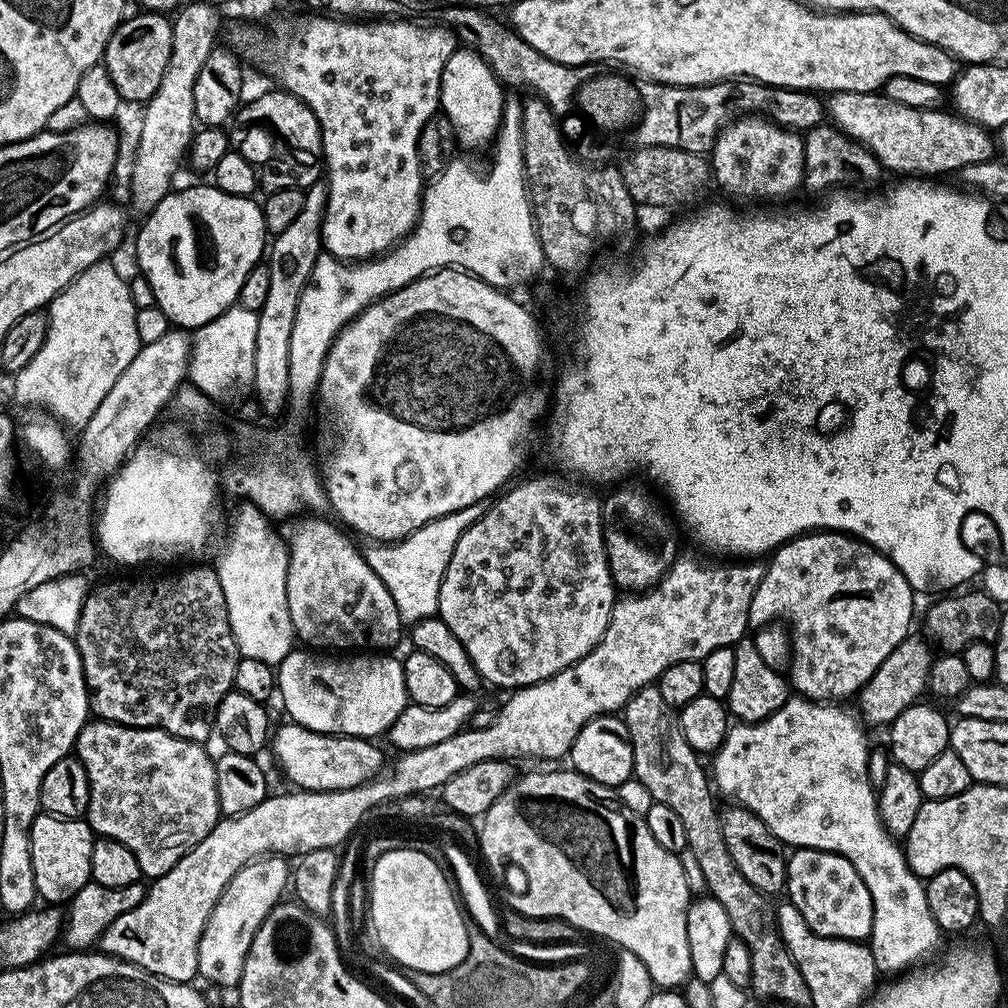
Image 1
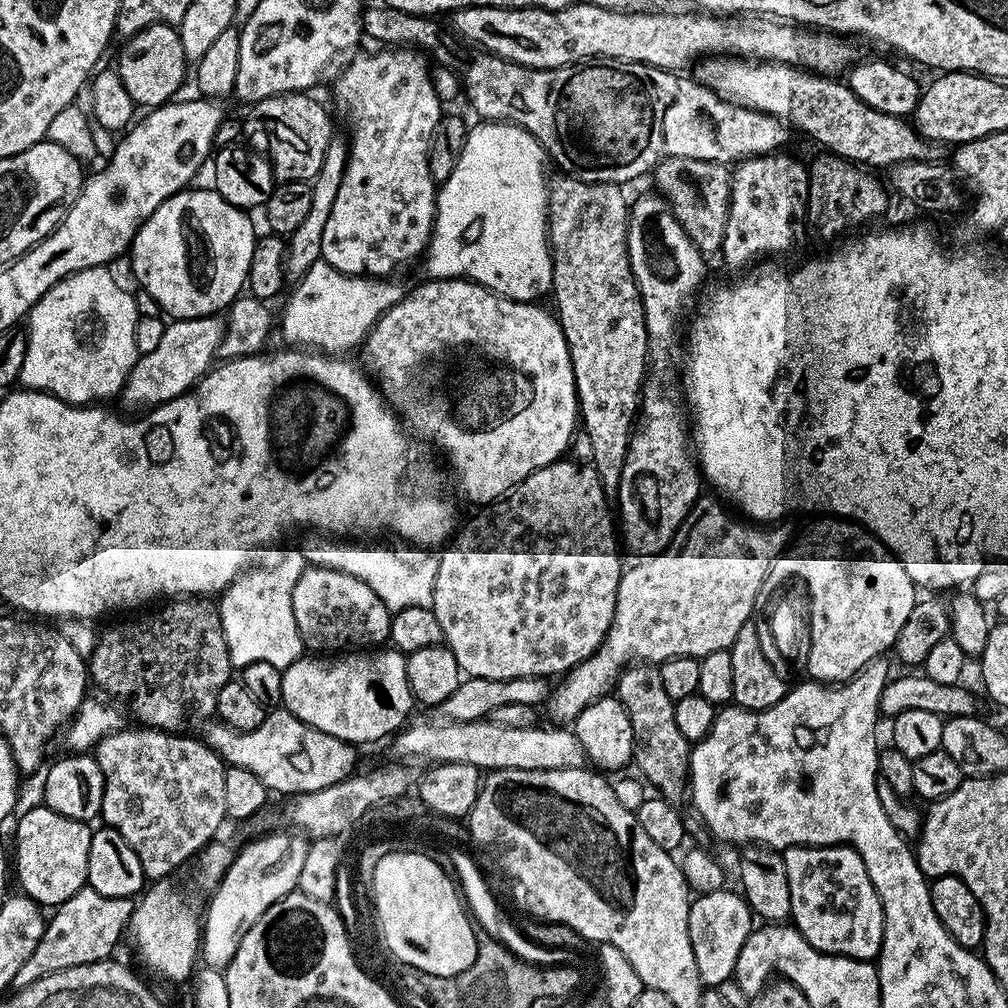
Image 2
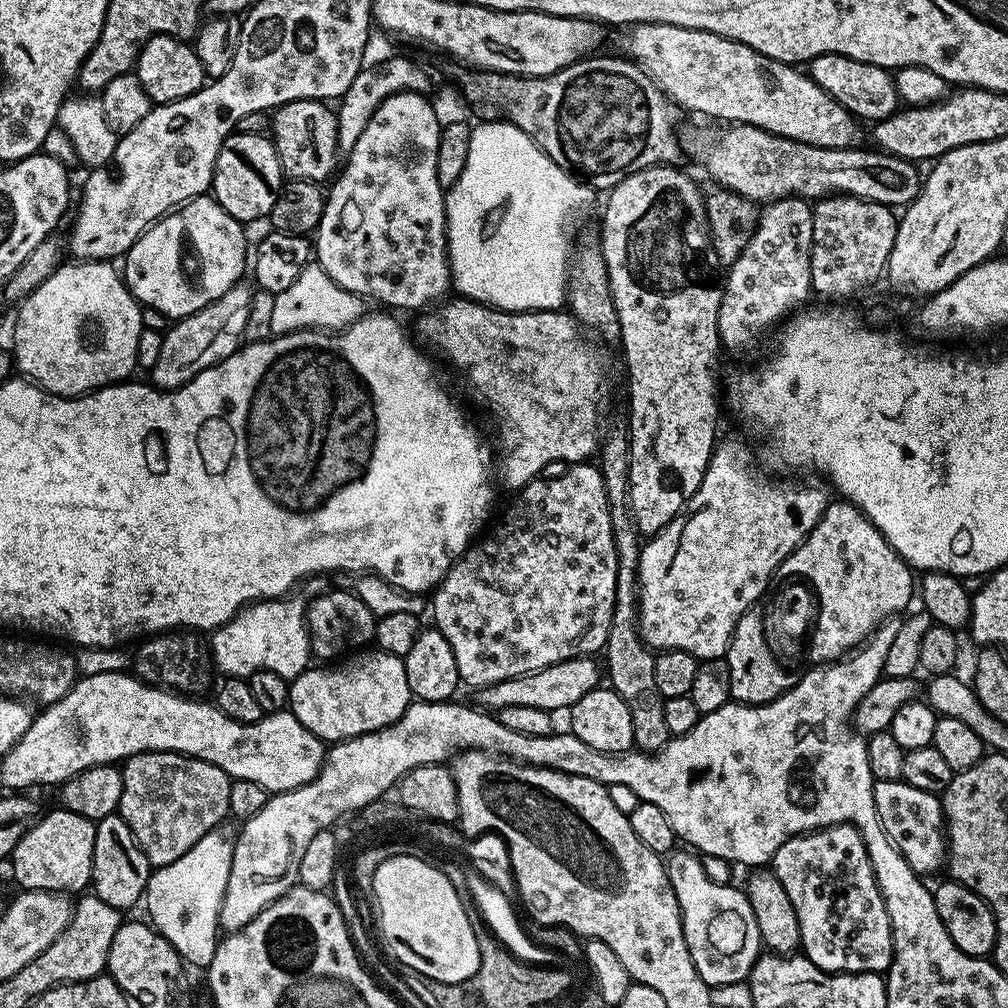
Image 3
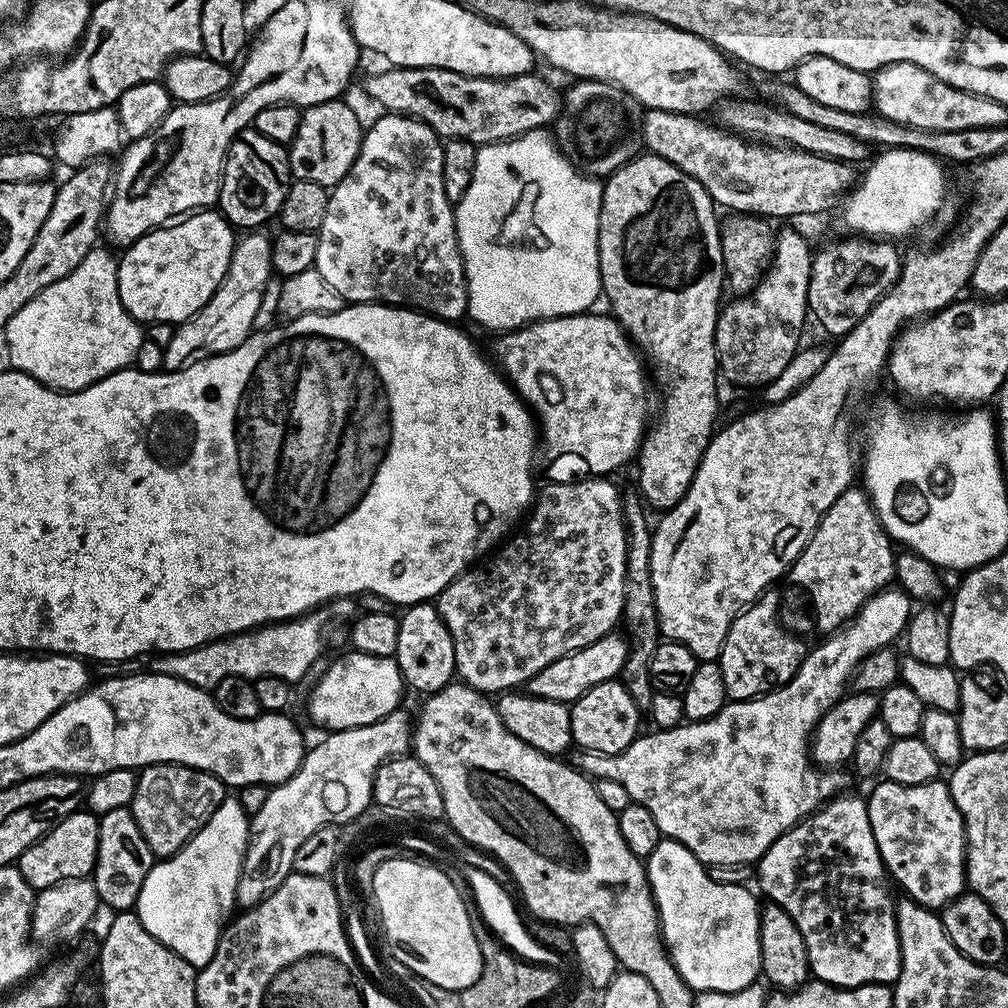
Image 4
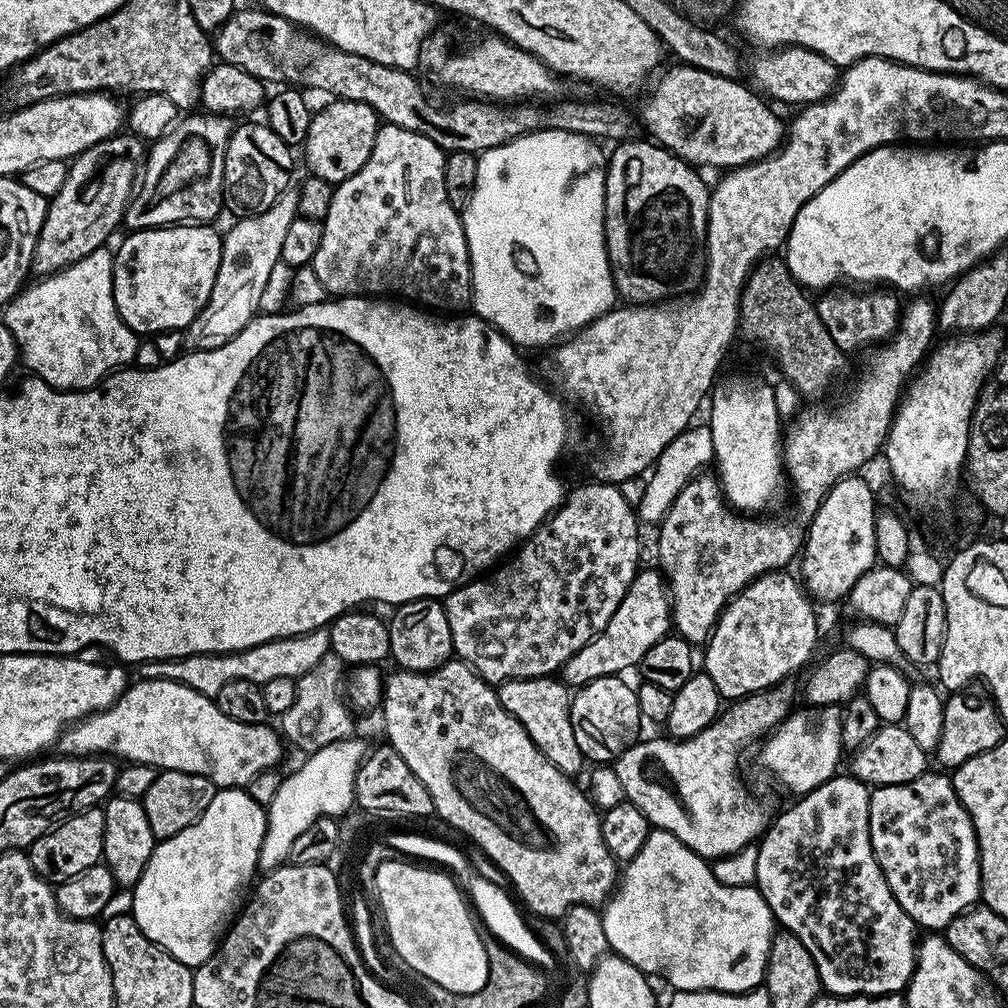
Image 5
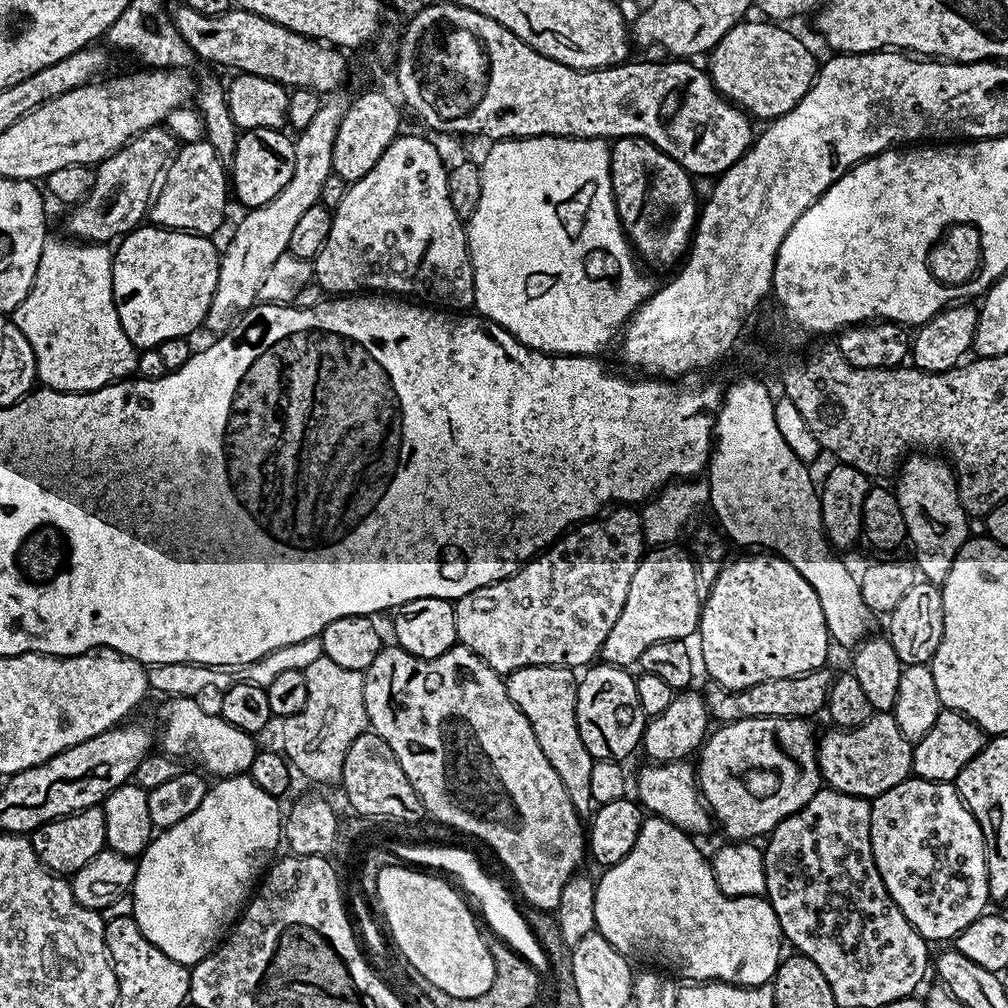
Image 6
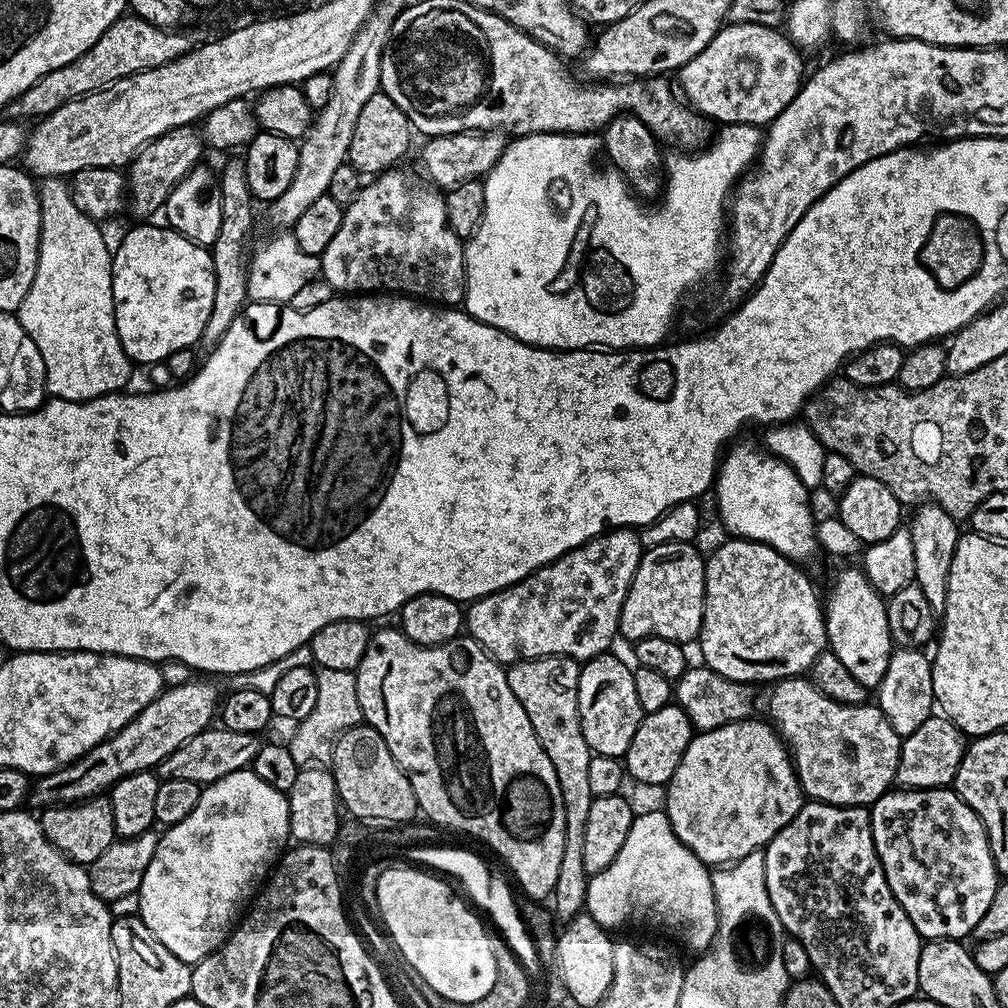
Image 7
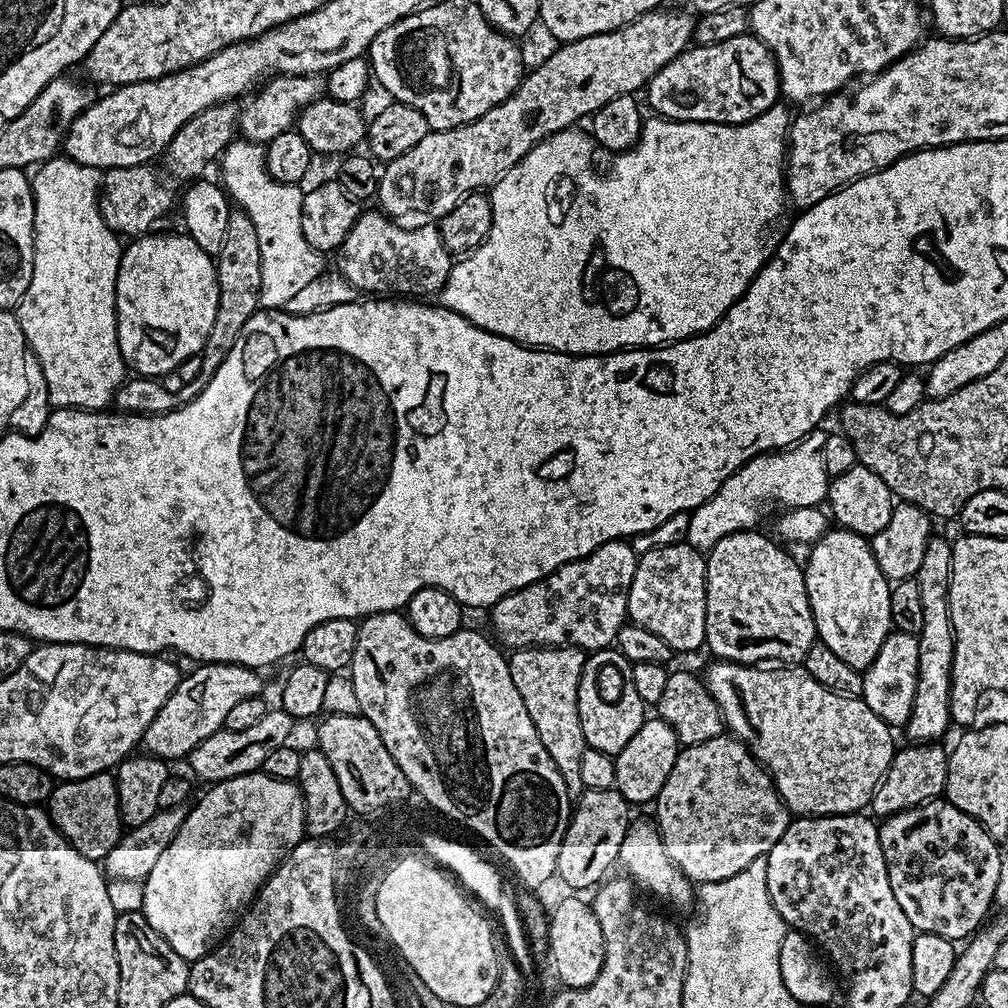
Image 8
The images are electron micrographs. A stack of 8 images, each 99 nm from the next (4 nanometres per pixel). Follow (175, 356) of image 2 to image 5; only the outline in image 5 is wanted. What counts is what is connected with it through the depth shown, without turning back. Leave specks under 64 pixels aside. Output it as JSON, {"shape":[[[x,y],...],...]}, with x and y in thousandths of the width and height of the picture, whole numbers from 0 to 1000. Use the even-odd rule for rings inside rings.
{"shape":[[[287,185],[262,211],[235,217],[230,227],[221,231],[222,247],[220,260],[216,264],[216,276],[204,304],[194,313],[183,330],[183,340],[195,349],[218,345],[232,336],[255,313],[260,288],[268,277],[268,268],[278,257],[284,227],[295,216],[297,192]]]}

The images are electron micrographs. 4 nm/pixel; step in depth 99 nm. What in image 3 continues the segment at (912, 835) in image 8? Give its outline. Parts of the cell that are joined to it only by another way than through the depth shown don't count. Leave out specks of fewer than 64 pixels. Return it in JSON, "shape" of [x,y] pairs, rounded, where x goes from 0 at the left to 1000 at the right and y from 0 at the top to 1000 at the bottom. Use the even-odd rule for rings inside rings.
{"shape":[[[869,774],[867,800],[875,815],[875,823],[887,835],[887,839],[903,855],[910,867],[929,865],[938,857],[938,822],[937,820],[937,800],[934,791],[927,786],[911,784],[898,774]]]}

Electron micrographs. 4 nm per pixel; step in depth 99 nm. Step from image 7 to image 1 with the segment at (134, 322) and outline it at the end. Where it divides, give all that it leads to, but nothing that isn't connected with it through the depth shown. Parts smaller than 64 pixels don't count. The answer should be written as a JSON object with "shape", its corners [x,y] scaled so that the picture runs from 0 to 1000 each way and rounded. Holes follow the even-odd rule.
{"shape":[[[213,185],[175,189],[168,189],[167,194],[142,215],[143,223],[135,234],[135,262],[139,265],[136,266],[138,273],[143,274],[145,280],[149,280],[149,288],[153,288],[155,306],[163,309],[164,315],[172,317],[176,326],[193,327],[237,299],[244,272],[259,261],[264,250],[262,207],[253,202],[249,193],[233,194]]]}

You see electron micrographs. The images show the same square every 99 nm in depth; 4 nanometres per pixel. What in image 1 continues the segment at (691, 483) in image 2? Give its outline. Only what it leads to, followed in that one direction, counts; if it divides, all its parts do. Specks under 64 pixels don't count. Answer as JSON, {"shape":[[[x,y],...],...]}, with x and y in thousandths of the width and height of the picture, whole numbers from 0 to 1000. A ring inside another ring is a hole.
{"shape":[[[622,480],[608,483],[608,488],[598,493],[599,541],[607,578],[620,588],[634,589],[650,581],[671,559],[671,528],[658,502],[641,485]]]}

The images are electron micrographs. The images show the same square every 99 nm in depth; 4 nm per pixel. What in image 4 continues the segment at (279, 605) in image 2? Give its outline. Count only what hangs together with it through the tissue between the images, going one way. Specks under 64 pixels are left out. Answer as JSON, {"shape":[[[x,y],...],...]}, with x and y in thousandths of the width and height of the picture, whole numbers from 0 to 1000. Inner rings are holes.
{"shape":[[[337,591],[327,594],[293,615],[278,616],[276,619],[261,620],[248,627],[235,628],[230,632],[221,632],[202,639],[198,643],[190,643],[187,647],[164,648],[152,652],[147,659],[148,666],[165,668],[181,676],[188,677],[202,686],[214,683],[216,677],[226,672],[244,672],[254,674],[258,671],[280,673],[294,679],[301,676],[311,657],[318,652],[319,623],[327,617],[350,614],[357,605],[356,596],[350,591]]]}

